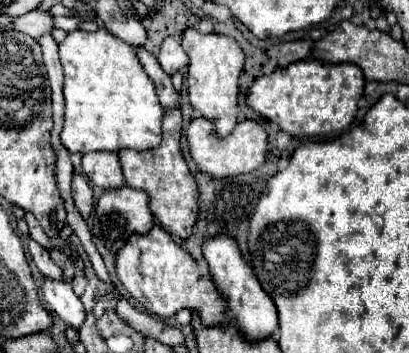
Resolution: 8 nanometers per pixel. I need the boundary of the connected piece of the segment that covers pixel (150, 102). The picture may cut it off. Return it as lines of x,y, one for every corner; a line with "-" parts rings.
99,28
95,32
73,30
67,34
63,44
59,44
59,56
65,70
65,124
61,142
69,152
119,152
123,148
153,150
161,144
163,106
159,104
159,98
155,94
153,80
147,78
131,46
113,38
113,34
109,34
109,30
105,28

